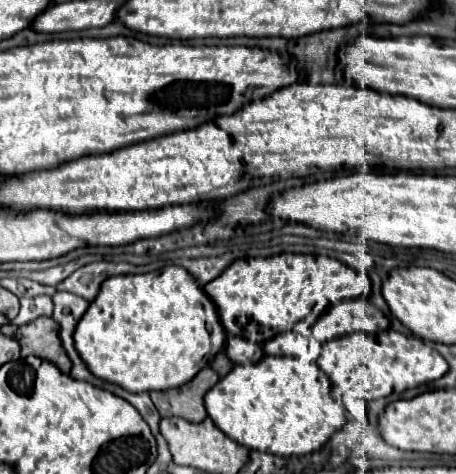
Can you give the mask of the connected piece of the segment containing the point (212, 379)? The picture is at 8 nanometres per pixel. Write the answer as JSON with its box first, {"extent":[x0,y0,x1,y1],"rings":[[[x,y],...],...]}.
{"extent":[151,367,219,423],"rings":[[[205,367],[195,375],[195,379],[191,379],[187,385],[181,385],[179,389],[151,391],[151,399],[161,417],[177,415],[191,423],[201,423],[207,417],[203,397],[211,387],[217,385],[217,381],[219,375],[211,367]]]}

